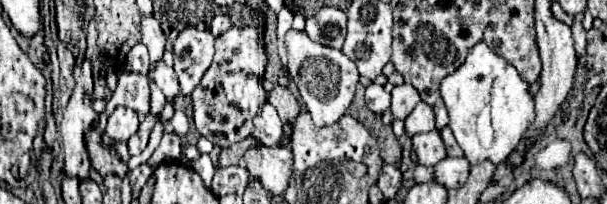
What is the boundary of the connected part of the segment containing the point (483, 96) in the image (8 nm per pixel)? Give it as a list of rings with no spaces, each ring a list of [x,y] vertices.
[[[483,42],[469,50],[461,68],[441,80],[441,98],[449,112],[449,128],[471,166],[485,160],[497,166],[517,146],[535,120],[533,96],[527,88],[519,72]]]

